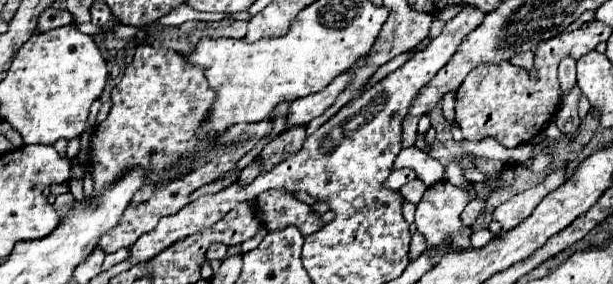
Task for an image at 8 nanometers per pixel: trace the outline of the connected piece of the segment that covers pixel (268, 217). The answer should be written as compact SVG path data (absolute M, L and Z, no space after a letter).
M288 190L264 192L254 200L252 210L254 216L258 216L260 224L270 232L288 228L288 224L296 224L302 236L310 236L324 226L320 222L320 216L312 210L312 206L300 202Z

